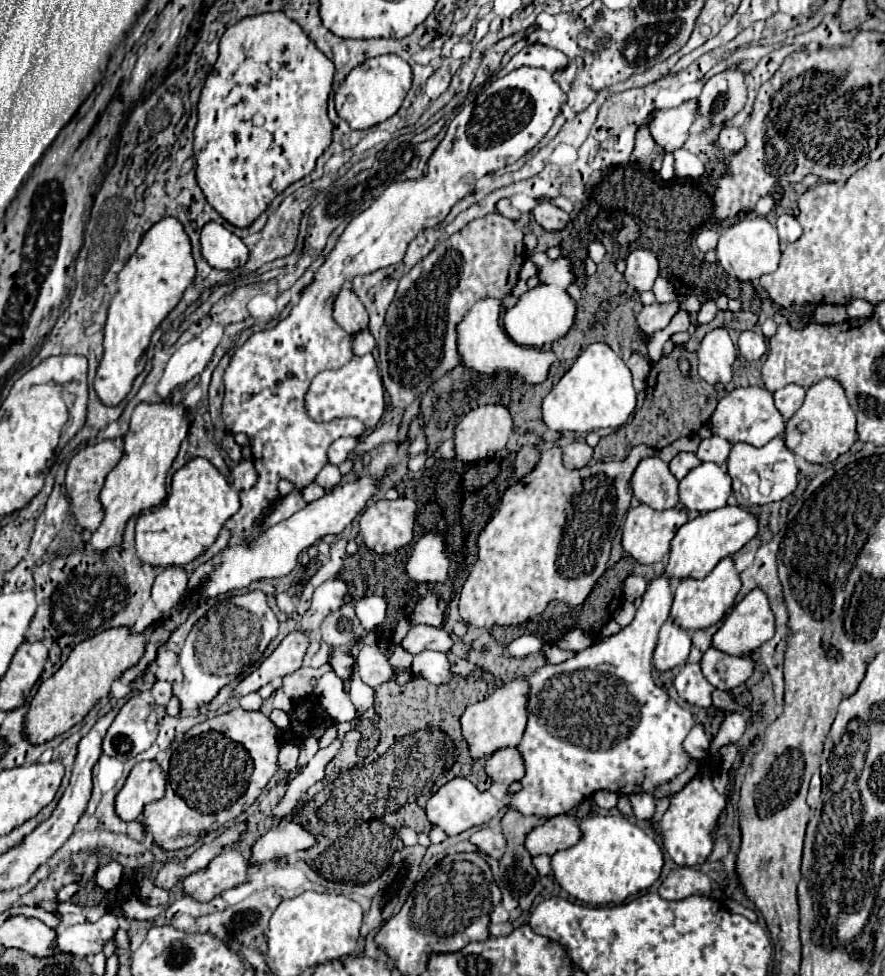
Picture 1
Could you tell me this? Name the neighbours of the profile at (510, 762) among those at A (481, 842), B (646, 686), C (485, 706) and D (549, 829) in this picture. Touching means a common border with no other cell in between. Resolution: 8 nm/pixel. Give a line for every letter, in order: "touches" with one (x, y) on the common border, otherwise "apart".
A: apart
B: touches (522, 763)
C: touches (501, 749)
D: apart

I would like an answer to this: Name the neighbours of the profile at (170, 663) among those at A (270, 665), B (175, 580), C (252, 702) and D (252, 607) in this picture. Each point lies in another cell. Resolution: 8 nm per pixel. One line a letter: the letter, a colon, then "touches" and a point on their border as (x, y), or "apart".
A: apart
B: apart
C: apart
D: touches (182, 671)

